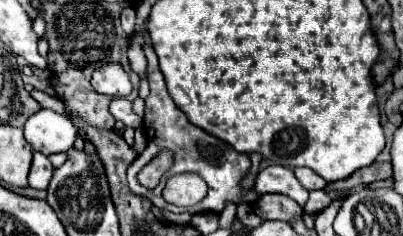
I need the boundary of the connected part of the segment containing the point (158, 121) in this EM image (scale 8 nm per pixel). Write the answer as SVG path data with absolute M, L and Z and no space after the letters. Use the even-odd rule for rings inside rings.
M150 19L144 21L144 45L142 45L144 55L146 55L146 59L148 59L148 81L150 81L150 95L148 95L148 99L146 99L146 113L144 113L144 129L146 129L148 145L146 145L144 153L140 153L140 155L132 161L132 165L128 167L128 185L130 185L130 189L132 189L136 195L142 195L142 197L150 199L158 209L168 209L168 211L172 211L172 213L192 213L192 215L202 213L202 211L220 213L220 209L224 209L224 203L226 203L226 201L236 201L236 203L240 203L242 199L252 205L258 195L250 191L250 197L240 197L240 187L238 187L240 179L242 179L242 177L246 175L246 171L250 169L250 157L248 157L248 161L236 161L236 155L238 155L238 153L236 153L228 143L224 143L222 139L218 139L218 137L206 133L204 129L200 129L200 127L196 127L196 125L192 125L192 123L188 121L188 117L182 119L182 111L174 105L172 97L170 97L168 91L166 91L164 75L162 75L162 71L160 71L160 67L158 67L158 57L156 57L156 53L154 53L152 43L150 43L148 21L150 21ZM160 149L170 149L170 151L174 151L174 163L176 163L176 165L170 169L170 173L164 177L164 181L162 181L158 187L146 189L146 187L142 187L142 185L136 181L136 173L138 173ZM188 171L194 171L194 173L198 173L198 175L202 175L202 177L206 179L206 183L208 183L208 193L206 193L206 197L204 197L200 203L196 203L194 207L176 207L176 205L166 203L164 197L162 197L162 189L164 189L168 177L170 177L170 175L178 175L178 173L188 173Z

